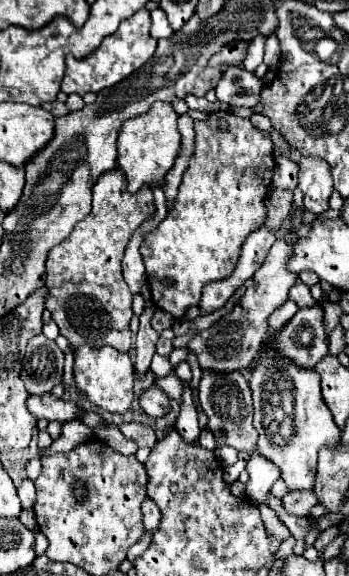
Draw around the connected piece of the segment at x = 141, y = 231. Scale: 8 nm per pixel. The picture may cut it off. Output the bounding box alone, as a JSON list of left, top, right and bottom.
[121,188,167,294]

